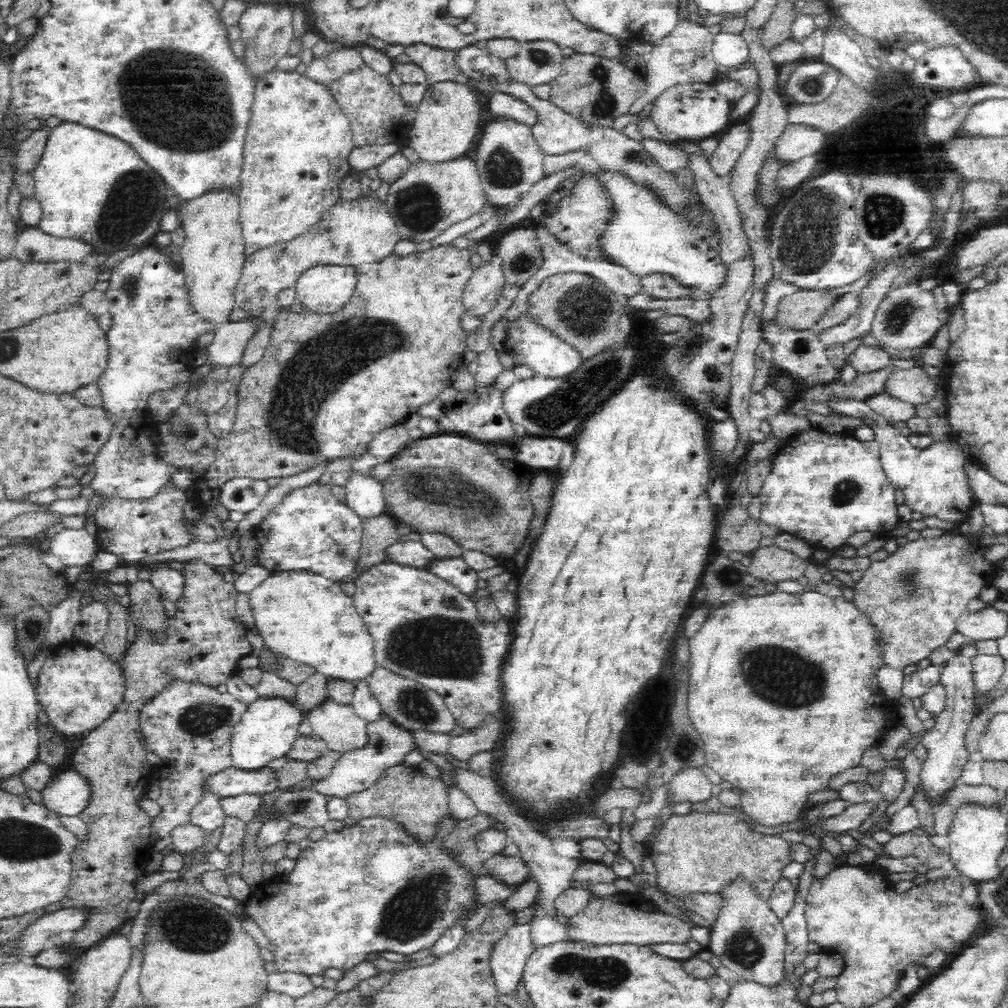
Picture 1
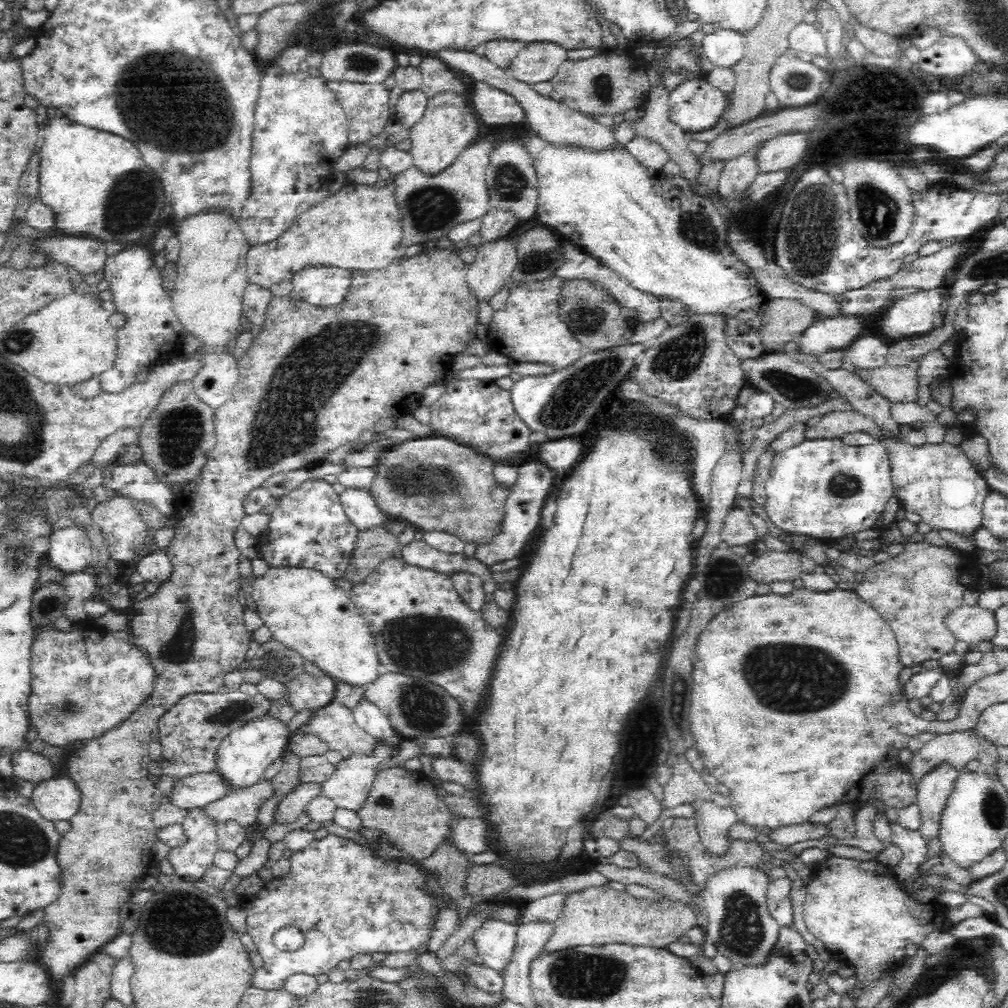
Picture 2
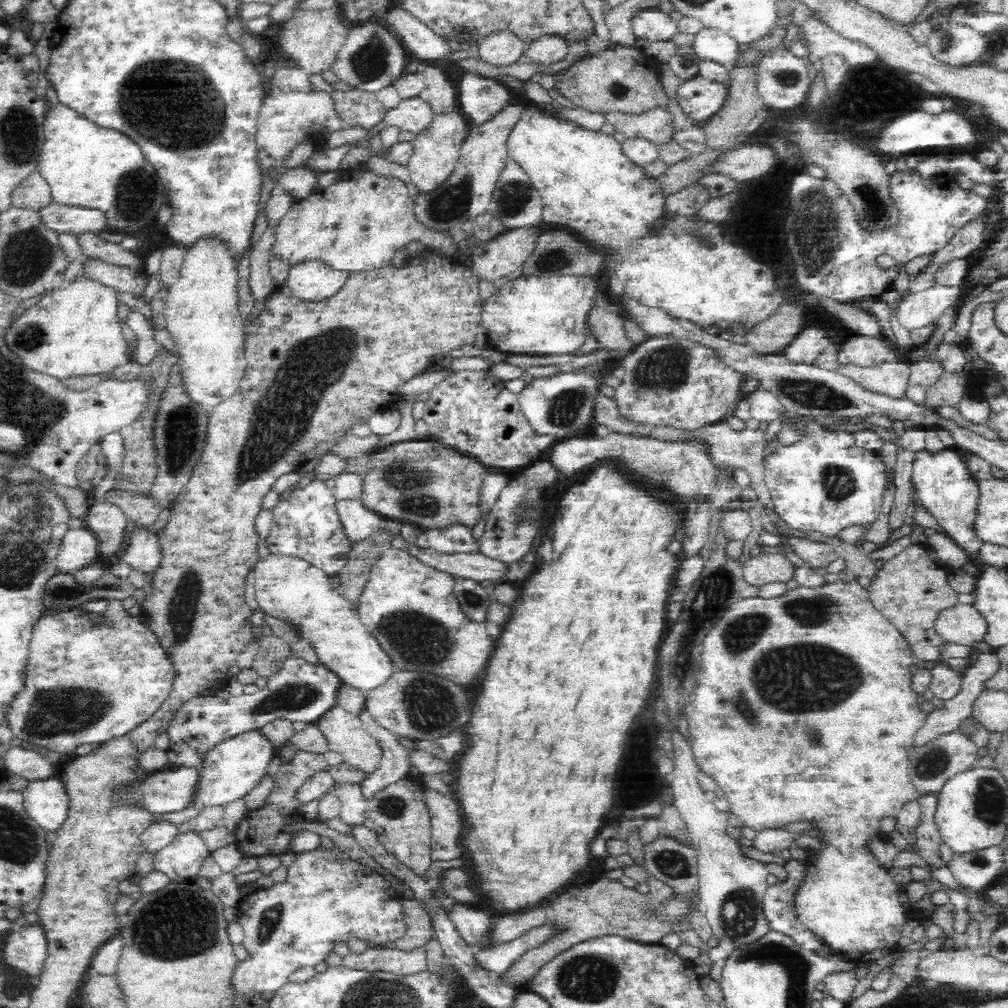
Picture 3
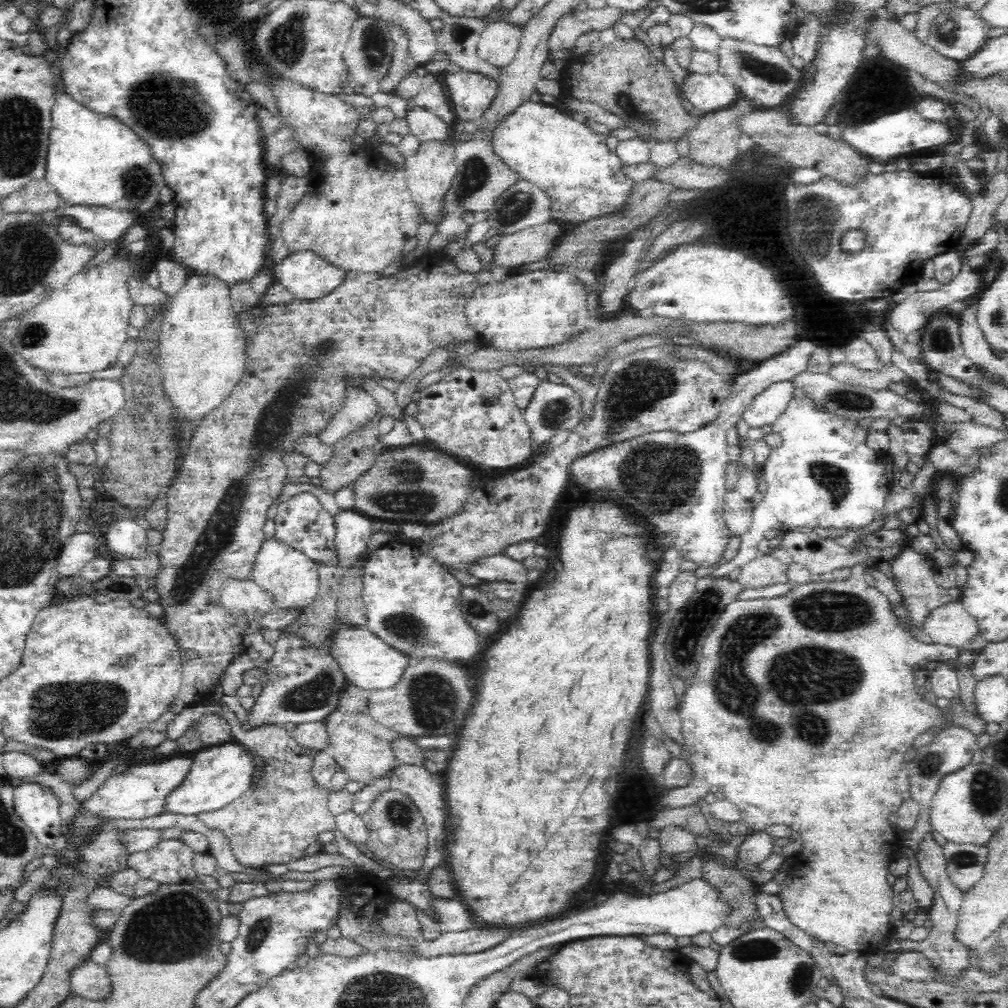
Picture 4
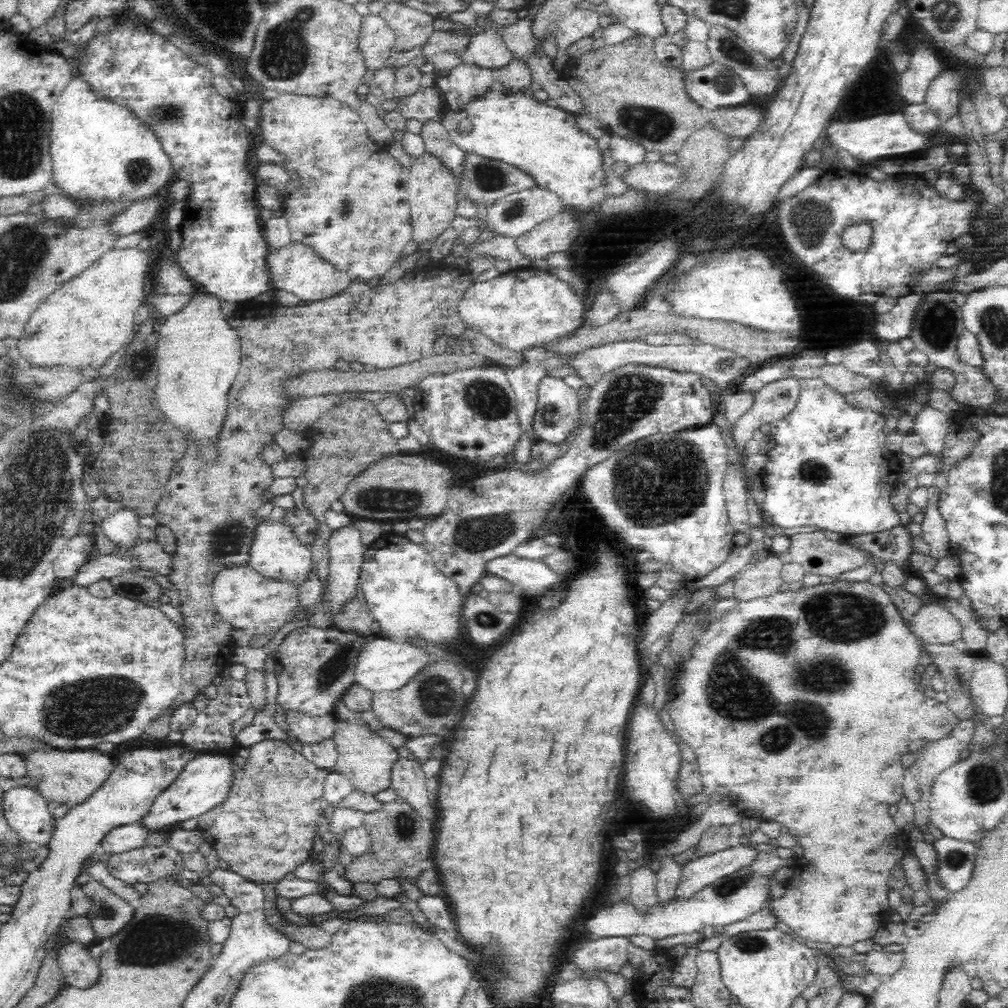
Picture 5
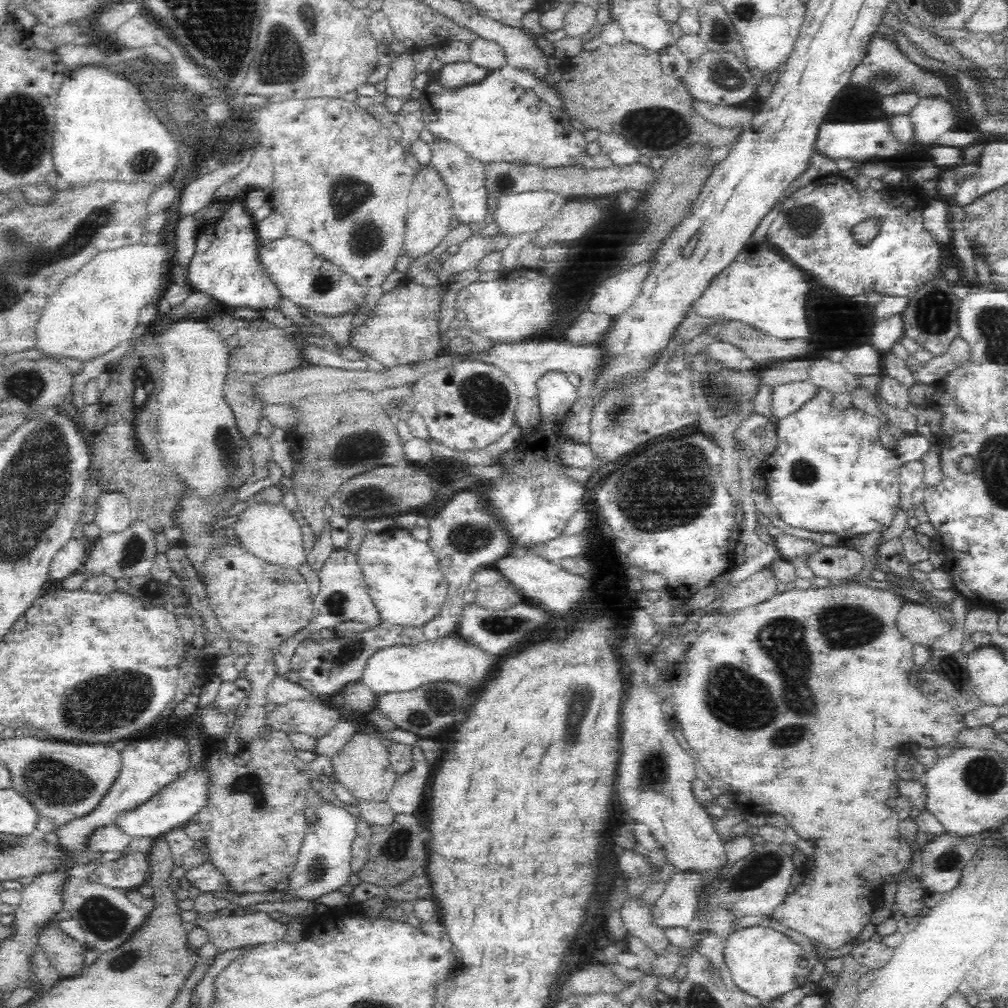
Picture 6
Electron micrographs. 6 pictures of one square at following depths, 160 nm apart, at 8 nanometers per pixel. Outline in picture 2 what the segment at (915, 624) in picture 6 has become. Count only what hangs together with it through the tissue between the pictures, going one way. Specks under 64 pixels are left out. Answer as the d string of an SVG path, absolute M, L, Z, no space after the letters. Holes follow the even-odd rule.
M978 604L955 608L944 620L944 625L956 641L966 642L971 648L980 642L991 642L996 634L994 612Z

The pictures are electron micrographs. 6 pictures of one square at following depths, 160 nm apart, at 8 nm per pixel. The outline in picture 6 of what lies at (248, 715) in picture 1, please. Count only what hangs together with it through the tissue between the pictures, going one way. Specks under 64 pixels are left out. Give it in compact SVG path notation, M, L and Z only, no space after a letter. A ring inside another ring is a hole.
M192 766L184 776L178 776L174 782L161 788L154 796L138 807L118 813L113 820L120 832L132 839L155 839L164 836L175 828L183 828L191 818L200 812L207 797L207 770L202 766Z

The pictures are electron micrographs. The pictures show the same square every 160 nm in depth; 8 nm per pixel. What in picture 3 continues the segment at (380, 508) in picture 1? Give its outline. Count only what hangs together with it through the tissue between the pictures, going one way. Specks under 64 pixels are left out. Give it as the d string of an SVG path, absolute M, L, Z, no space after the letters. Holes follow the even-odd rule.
M340 500L335 504L339 514L346 540L353 547L360 540L368 538L380 526L382 517L375 512L364 508L363 500Z

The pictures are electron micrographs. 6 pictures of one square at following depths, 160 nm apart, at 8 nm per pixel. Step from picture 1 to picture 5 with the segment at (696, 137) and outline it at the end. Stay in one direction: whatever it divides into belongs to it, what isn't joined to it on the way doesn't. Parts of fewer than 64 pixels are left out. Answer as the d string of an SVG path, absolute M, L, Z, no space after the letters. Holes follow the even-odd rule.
M714 60L702 68L683 70L683 83L690 98L705 111L737 107L751 98L742 77Z

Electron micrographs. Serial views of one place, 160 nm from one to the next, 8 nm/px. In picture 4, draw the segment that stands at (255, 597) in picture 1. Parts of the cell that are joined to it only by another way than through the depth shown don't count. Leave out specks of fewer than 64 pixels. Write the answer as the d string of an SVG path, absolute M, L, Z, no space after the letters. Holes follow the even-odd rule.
M276 537L265 538L256 553L249 578L276 597L279 609L300 607L304 611L315 599L318 590L318 563L304 552L279 541ZM337 624L330 641L332 641L332 655L343 668L348 684L364 691L393 688L400 683L406 667L413 664L410 656L383 642L379 636L369 632L366 625L348 627L348 625Z

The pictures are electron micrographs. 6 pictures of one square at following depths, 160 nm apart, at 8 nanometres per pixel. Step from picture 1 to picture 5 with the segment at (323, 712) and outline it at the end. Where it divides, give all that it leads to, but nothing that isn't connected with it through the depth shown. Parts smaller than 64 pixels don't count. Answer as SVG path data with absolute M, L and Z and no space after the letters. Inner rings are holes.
M338 720L333 736L339 753L333 772L340 773L352 783L353 790L372 795L391 789L391 770L399 754L379 734L354 722Z

